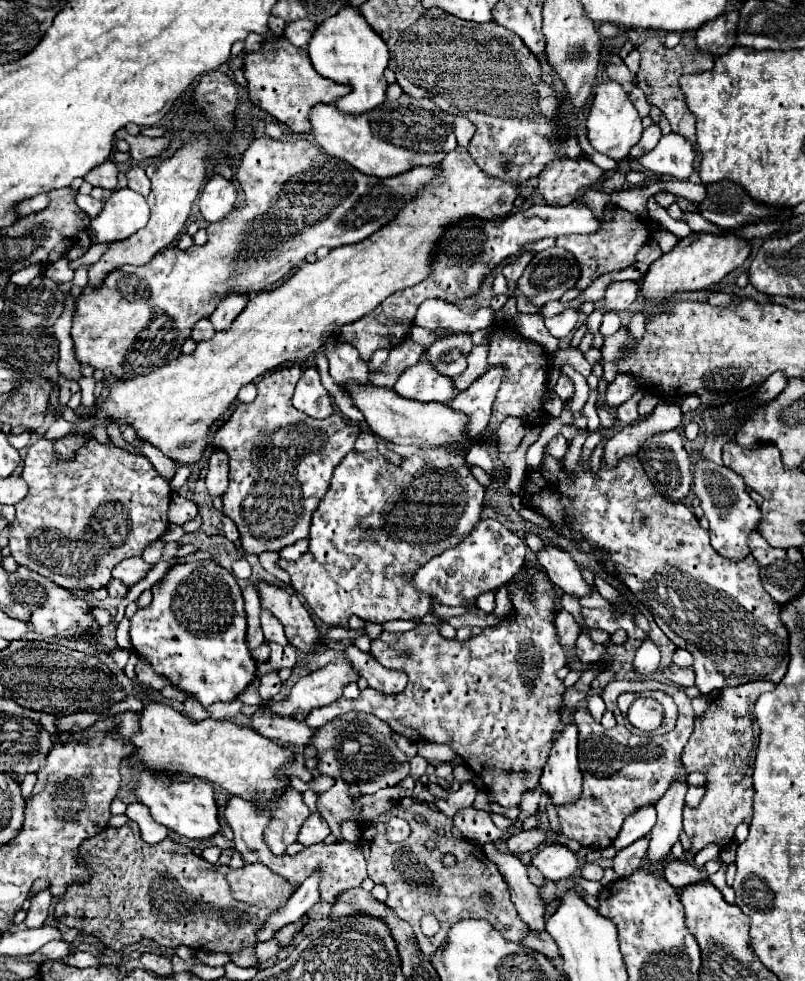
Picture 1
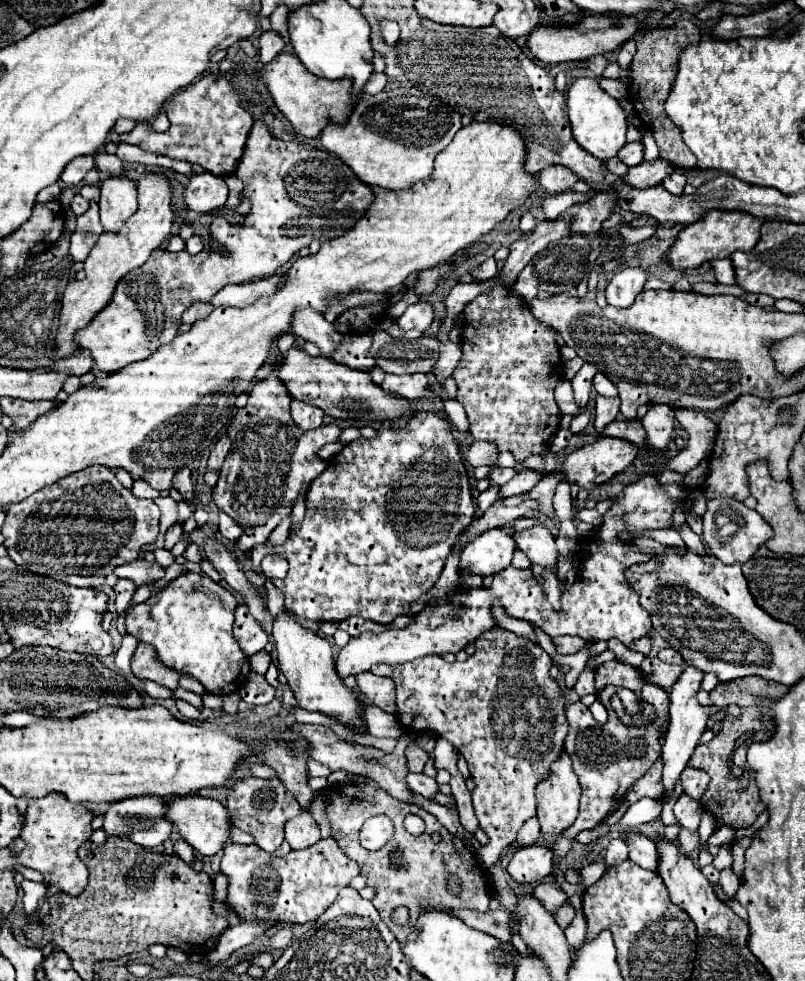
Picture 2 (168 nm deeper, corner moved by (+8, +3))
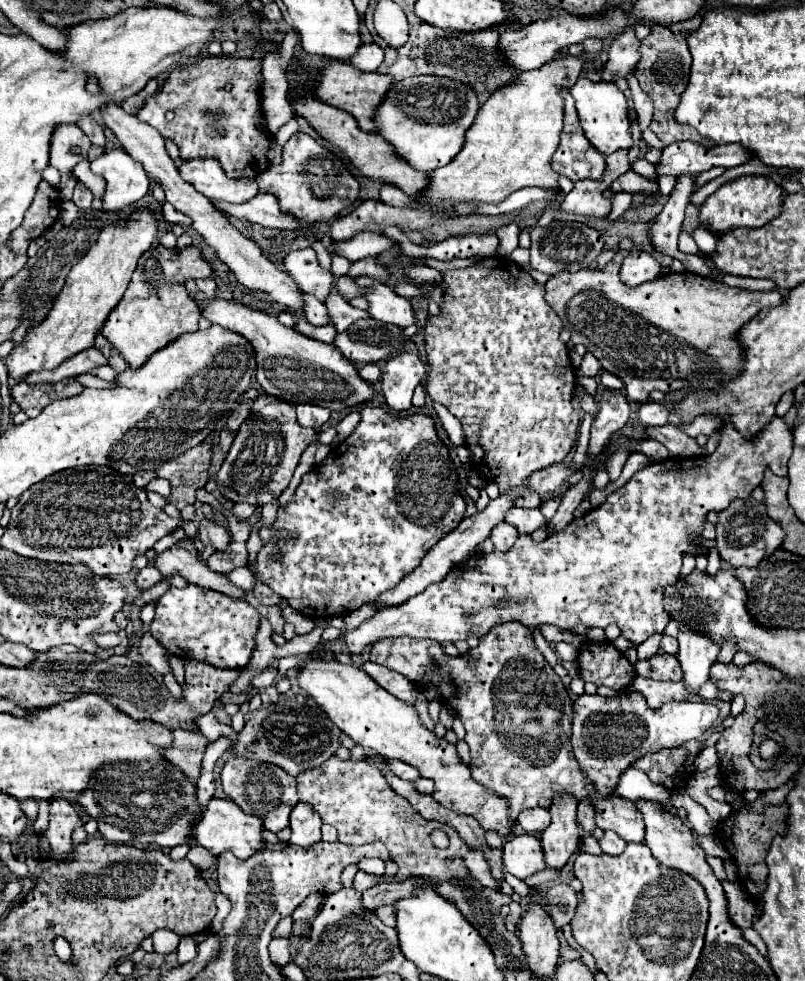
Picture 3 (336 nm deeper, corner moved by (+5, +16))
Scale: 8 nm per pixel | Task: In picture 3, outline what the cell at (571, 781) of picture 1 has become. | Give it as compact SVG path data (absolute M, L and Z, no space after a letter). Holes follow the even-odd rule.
M558 796L550 806L552 824L542 832L542 850L546 868L560 870L578 850L580 828L576 824L576 800L572 796Z

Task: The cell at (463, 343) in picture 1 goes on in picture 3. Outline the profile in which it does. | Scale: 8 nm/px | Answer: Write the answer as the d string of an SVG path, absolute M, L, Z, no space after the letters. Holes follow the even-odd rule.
M358 320L348 330L336 334L334 346L350 362L372 362L390 358L404 348L402 330L394 324L378 324L376 320Z

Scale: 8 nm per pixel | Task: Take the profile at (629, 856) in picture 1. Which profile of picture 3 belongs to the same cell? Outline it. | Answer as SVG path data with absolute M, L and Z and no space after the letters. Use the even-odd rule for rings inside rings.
M606 830L604 836L598 840L598 844L600 844L602 852L610 854L610 856L618 856L624 850L624 846L626 846L626 842L612 830Z

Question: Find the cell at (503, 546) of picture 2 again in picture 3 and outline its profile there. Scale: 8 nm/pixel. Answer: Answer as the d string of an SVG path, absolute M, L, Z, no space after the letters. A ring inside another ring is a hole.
M508 522L496 524L490 534L490 540L494 542L496 550L500 550L500 552L508 552L514 546L516 538L518 538L518 530L514 530L514 526Z

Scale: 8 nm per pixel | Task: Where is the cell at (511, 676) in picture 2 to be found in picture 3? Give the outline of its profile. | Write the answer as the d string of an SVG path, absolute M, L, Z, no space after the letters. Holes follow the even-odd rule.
M518 622L498 624L486 636L480 638L480 644L468 650L462 656L450 658L444 654L436 640L414 640L410 636L384 638L370 648L370 660L382 664L394 672L402 672L412 684L426 686L428 682L440 686L440 694L446 704L458 714L466 726L466 742L470 746L470 768L472 776L480 780L482 786L496 790L510 804L512 822L526 808L550 808L554 796L572 794L578 802L590 800L596 810L596 826L602 830L614 830L626 842L644 842L644 820L632 800L620 798L616 794L598 796L592 780L588 780L572 754L570 736L572 736L572 700L564 688L560 676L544 660L540 650L534 644L532 630Z

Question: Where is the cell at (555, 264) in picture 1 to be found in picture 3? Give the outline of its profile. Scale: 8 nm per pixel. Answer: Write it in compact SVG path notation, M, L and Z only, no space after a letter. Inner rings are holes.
M556 220L550 222L544 228L532 228L530 230L530 262L532 268L536 268L538 272L546 272L550 276L560 274L560 272L576 272L580 268L594 268L596 266L596 258L604 248L604 238L598 230L580 224L580 222L564 222L564 220Z

